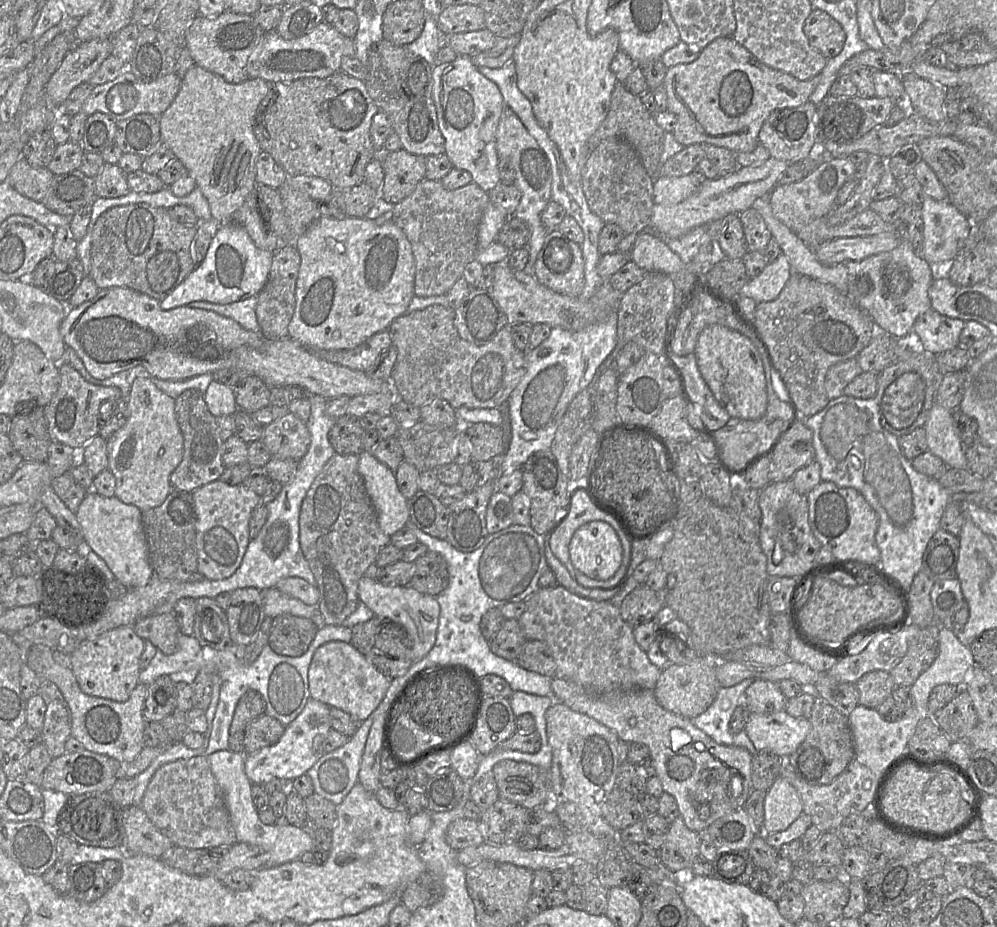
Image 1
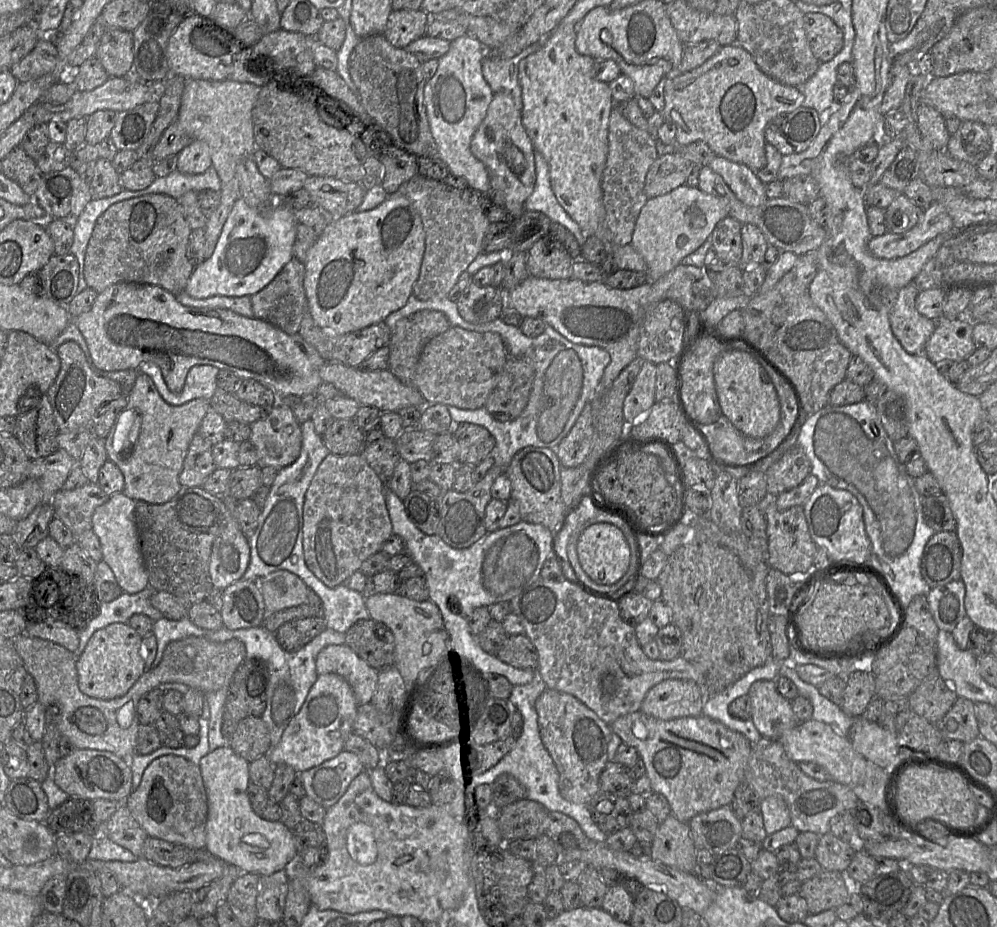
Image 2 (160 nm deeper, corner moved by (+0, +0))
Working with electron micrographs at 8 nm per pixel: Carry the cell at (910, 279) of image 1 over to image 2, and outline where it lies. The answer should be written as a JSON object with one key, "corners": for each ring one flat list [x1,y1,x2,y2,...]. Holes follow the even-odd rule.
{"corners":[[913,281,898,291,889,312,889,321,894,336,910,354,924,353,924,347,934,332,937,321,921,315,915,307,919,289]]}

